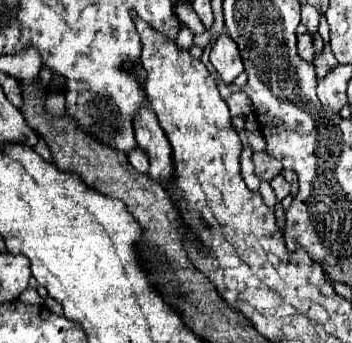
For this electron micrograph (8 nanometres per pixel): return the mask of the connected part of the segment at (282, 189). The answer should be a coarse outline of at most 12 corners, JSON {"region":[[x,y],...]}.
{"region":[[281,175],[271,181],[277,201],[289,195],[289,183]]}

